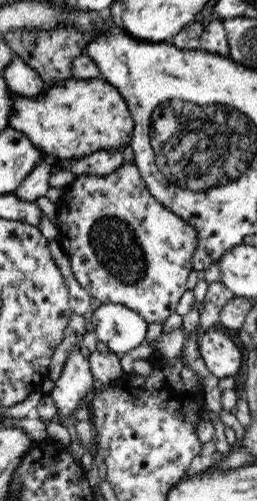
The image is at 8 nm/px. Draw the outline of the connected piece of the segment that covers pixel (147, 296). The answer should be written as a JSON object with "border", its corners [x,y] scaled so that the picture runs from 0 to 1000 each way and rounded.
{"border":[[[482,323],[475,331],[459,333],[436,349],[412,353],[381,353],[381,349],[304,349],[292,363],[276,367],[272,375],[249,379],[241,399],[218,407],[226,411],[226,467],[218,473],[233,479],[241,497],[257,509],[272,513],[272,533],[280,543],[296,549],[304,565],[327,573],[354,593],[381,595],[397,605],[436,605],[482,609],[545,629],[568,639],[576,651],[584,645],[630,645],[650,639],[669,627],[689,623],[689,609],[700,593],[724,583],[724,563],[732,563],[732,549],[751,539],[747,509],[770,495],[770,467],[763,457],[747,455],[724,441],[696,435],[673,421],[650,419],[646,413],[607,401],[595,387],[572,379],[568,367],[549,355],[545,341],[521,323]]]}

